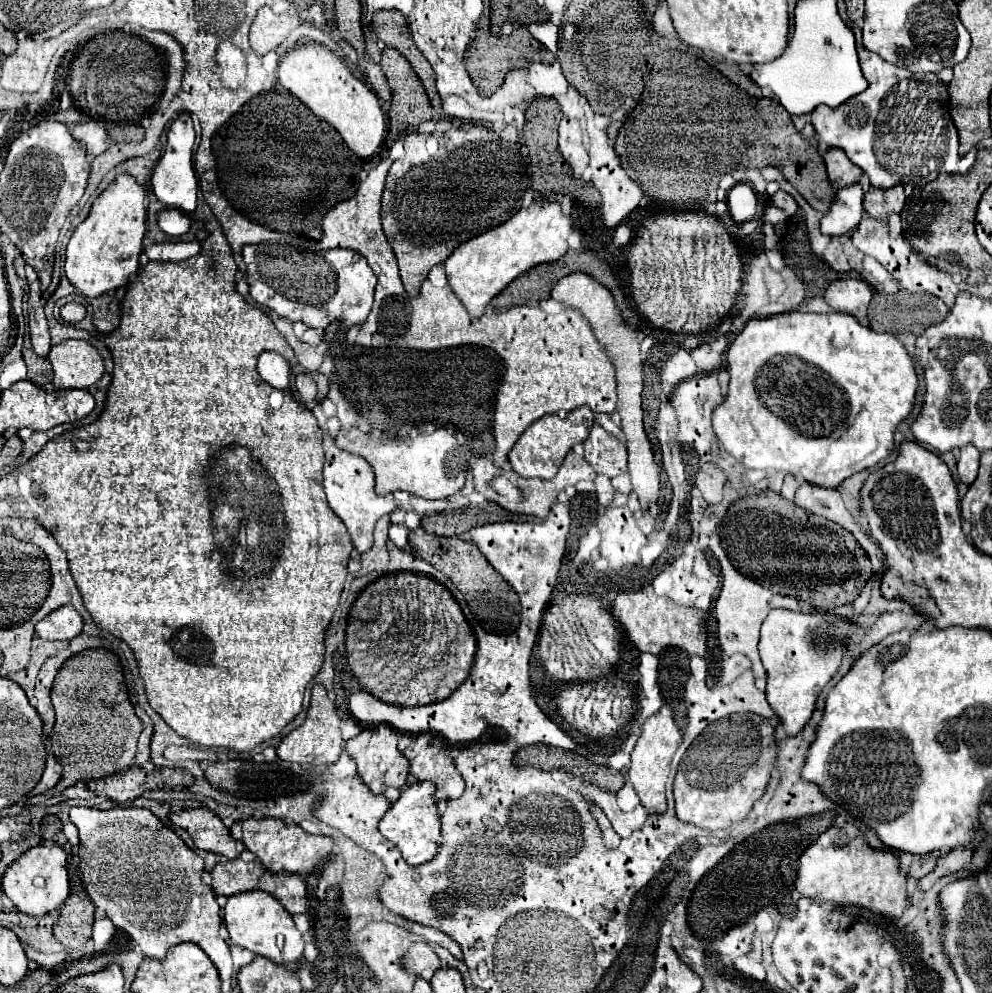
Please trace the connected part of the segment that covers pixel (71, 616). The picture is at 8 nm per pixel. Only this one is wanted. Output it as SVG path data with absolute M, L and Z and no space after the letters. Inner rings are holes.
M68 603L46 615L38 625L36 625L36 635L42 639L60 639L60 641L70 641L72 637L80 635L84 627L82 615Z

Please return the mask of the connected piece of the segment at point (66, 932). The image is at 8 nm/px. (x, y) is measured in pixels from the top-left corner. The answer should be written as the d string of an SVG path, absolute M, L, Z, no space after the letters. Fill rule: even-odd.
M78 879L72 881L72 891L60 907L60 917L54 925L54 937L66 947L80 947L92 935L94 903L86 895Z

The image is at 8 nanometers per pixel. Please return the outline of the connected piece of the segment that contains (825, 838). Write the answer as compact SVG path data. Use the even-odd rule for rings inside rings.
M854 823L830 827L798 859L796 889L820 903L860 905L870 911L898 919L910 905L906 891L908 877L900 871L900 859L886 849L872 849Z

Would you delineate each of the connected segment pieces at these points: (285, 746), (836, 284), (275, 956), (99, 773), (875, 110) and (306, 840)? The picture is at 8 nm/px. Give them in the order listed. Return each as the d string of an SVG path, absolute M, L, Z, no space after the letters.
M314 685L306 721L280 741L276 755L282 761L308 763L308 765L330 765L330 763L338 761L342 749L344 749L344 739L340 735L340 717L336 713L336 707L326 697L326 689L322 685Z
M838 279L830 283L824 293L824 299L834 311L864 319L868 303L872 299L872 289L862 279Z
M248 891L228 897L228 903L224 907L224 925L230 935L230 943L250 949L256 955L268 957L274 963L290 963L300 959L304 941L302 933L296 929L290 913L282 909L282 905L266 891Z
M106 647L86 649L66 659L52 685L56 725L50 733L50 751L62 765L62 779L56 793L76 781L100 779L132 765L138 737L144 729L134 713L120 659Z
M862 49L860 53L862 69L868 79L868 89L842 103L842 107L816 107L812 111L812 125L816 129L816 137L826 143L830 149L842 149L848 159L858 165L872 181L876 189L890 189L896 185L920 187L930 183L934 177L942 173L966 173L974 165L974 157L960 157L958 153L958 131L954 121L950 119L950 93L948 85L936 73L912 73L902 67L894 67L884 61L876 53Z
M250 817L244 821L236 821L230 827L230 835L242 841L246 849L250 849L258 857L258 861L274 873L280 873L280 871L310 873L322 861L322 857L326 857L332 851L332 845L334 845L330 837L310 835L302 827L288 825L280 819L252 819Z

